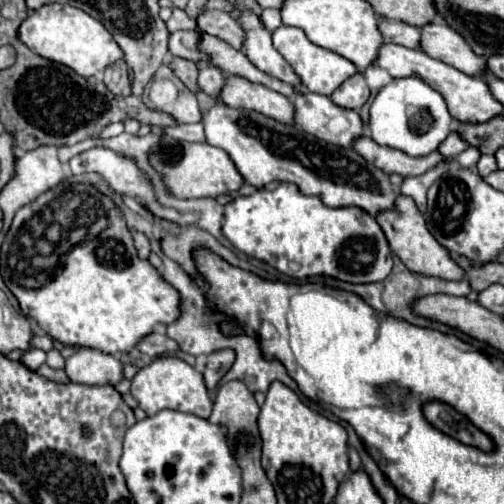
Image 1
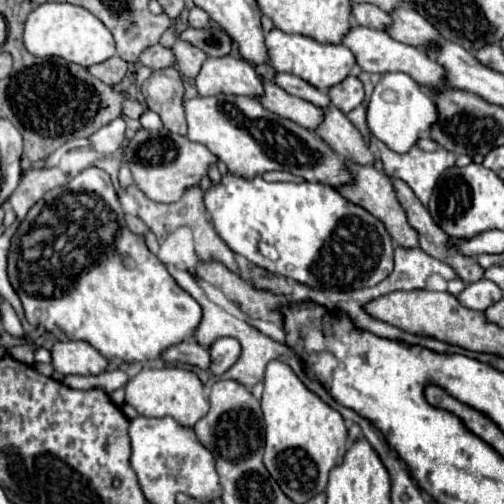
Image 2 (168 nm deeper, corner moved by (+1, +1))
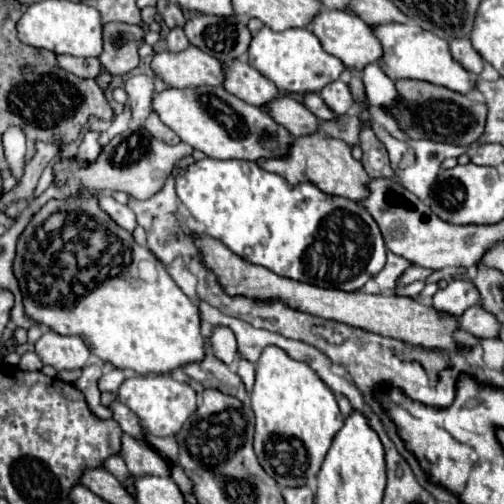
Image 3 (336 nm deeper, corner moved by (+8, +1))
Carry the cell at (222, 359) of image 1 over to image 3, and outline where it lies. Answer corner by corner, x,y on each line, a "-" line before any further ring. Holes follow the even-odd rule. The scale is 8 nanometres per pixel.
218,325
214,327
212,331
212,337
210,337
210,347
214,351
214,355
224,361
226,365
230,365
236,357
236,337
232,333
232,329
224,327
224,325

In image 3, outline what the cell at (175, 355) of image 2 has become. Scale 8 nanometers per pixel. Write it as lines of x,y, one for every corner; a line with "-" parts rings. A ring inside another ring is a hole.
210,353
200,363
188,363
182,367
182,371
188,373
194,381
202,383
206,389
220,389
222,393
228,393
240,401
248,399
248,391
242,379

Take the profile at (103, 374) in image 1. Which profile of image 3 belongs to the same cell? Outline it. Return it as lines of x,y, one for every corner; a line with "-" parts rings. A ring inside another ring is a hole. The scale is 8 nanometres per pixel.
54,331
44,333
34,343
34,351
44,365
50,365
58,371
80,369
86,365
86,359
90,357
90,351
80,337
64,337

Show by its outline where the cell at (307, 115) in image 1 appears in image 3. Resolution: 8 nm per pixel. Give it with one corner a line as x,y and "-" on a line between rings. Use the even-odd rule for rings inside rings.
230,61
224,63
224,85
228,93
236,95
238,99
256,105
266,107
268,101
276,99
280,93
272,81
268,81
260,71
250,67
246,61

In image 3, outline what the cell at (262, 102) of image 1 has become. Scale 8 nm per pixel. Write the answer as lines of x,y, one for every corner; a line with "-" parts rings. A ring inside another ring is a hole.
190,45
180,53
168,49
154,53
150,63
154,75
162,79
168,87
200,87
200,85
220,85
224,81
222,63

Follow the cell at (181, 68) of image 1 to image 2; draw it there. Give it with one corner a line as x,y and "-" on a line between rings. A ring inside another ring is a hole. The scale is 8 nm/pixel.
157,43
141,53
141,63
149,69
165,69
175,65
175,55
171,53
171,49

